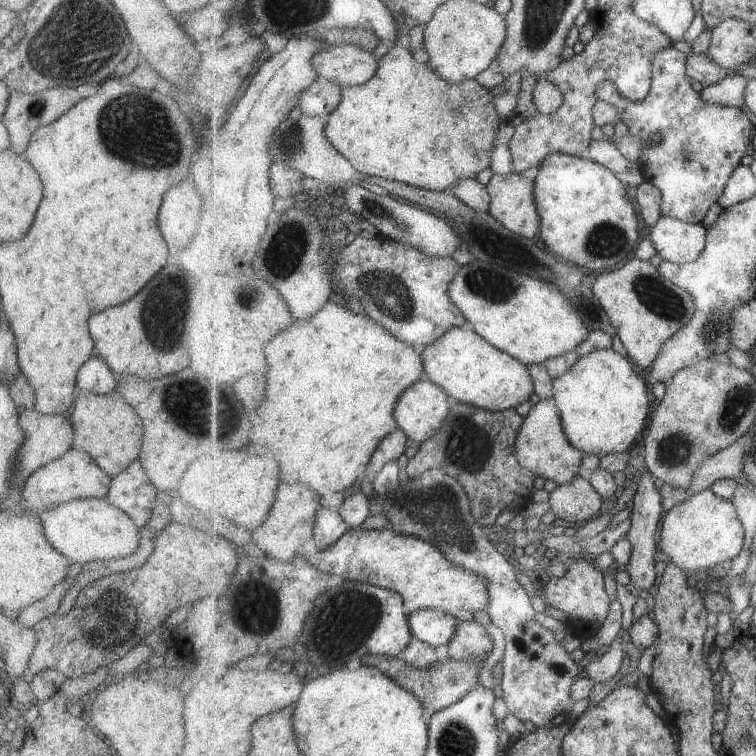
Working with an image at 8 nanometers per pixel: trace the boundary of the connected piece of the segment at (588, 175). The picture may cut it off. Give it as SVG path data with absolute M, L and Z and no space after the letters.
M555 152L551 153L544 160L544 164L539 167L535 181L536 205L542 220L540 236L545 245L554 253L557 253L563 260L585 266L593 272L609 270L613 266L617 268L632 258L633 252L640 244L639 213L627 194L627 185L621 182L621 179L617 178L608 166L591 158L587 160L578 155Z

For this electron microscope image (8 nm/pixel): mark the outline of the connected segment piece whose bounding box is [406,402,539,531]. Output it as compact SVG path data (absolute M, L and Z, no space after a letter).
M453 402L444 425L431 438L417 446L419 454L407 464L406 470L413 479L430 470L441 469L448 472L449 475L459 480L468 491L472 502L472 513L477 518L477 522L487 526L489 530L495 531L497 516L503 510L520 511L524 509L531 503L533 488L539 484L536 474L521 466L520 460L516 457L516 438L525 419L516 409L491 412L487 409L477 408L475 405Z

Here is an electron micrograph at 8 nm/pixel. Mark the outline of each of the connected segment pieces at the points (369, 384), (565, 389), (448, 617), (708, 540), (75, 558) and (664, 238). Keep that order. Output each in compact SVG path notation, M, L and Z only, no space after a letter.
M337 296L335 298L337 298L335 302L329 302L323 310L319 310L317 314L312 314L307 320L295 322L291 328L287 328L277 338L273 338L273 342L269 342L269 346L265 346L265 354L269 354L269 366L271 366L269 368L269 394L267 394L265 404L259 408L259 422L255 424L255 440L251 442L255 454L261 452L261 446L263 446L263 450L267 448L279 460L279 472L281 472L279 474L279 486L281 486L281 480L285 484L308 484L321 496L344 492L347 488L351 488L357 480L367 476L369 463L372 461L381 441L400 427L395 414L400 398L416 382L426 378L424 360L420 349L402 340L397 340L393 334L389 334L383 326L373 322L369 316L355 314L353 310L347 308L347 304L345 306L339 304L341 298Z
M599 349L580 359L563 376L554 380L554 396L557 406L560 408L562 425L568 439L580 451L604 457L611 453L624 453L631 448L631 444L637 440L641 430L647 424L649 418L649 390L645 378L641 378L633 363L625 356L612 349Z
M421 609L409 616L412 633L434 647L448 646L456 636L458 619L443 609Z
M705 489L664 513L659 550L666 553L671 562L693 574L715 568L722 562L730 564L741 554L746 541L746 528L733 501L724 499L713 489Z
M104 499L69 500L39 512L37 520L41 522L43 536L49 546L63 558L67 558L71 564L90 561L105 563L112 558L130 556L137 550L143 532L127 514L107 504Z
M662 216L649 236L663 261L689 263L697 260L707 246L708 228L703 223L688 223Z

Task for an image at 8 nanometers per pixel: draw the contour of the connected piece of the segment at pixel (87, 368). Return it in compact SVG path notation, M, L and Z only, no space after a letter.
M94 354L81 364L75 378L76 389L97 395L110 394L117 390L117 384L117 376Z

